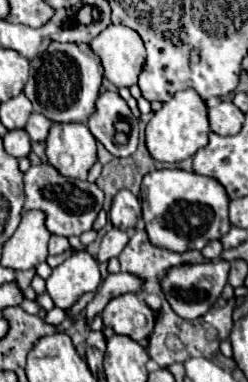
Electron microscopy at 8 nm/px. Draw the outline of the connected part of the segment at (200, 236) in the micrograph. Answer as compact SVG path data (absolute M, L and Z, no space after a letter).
M163 168L143 178L143 190L147 192L143 200L143 222L151 244L157 248L173 252L201 250L211 240L225 236L231 228L227 218L229 196L225 188L209 176Z

